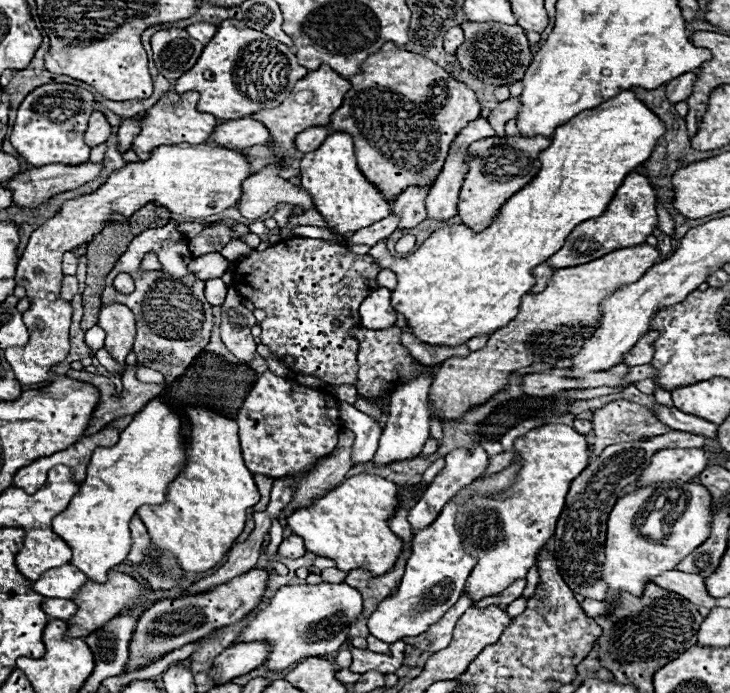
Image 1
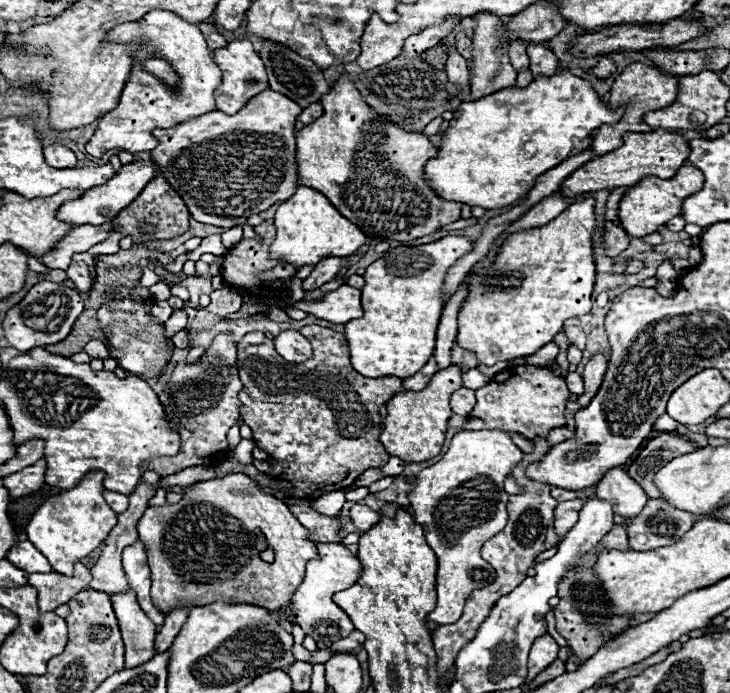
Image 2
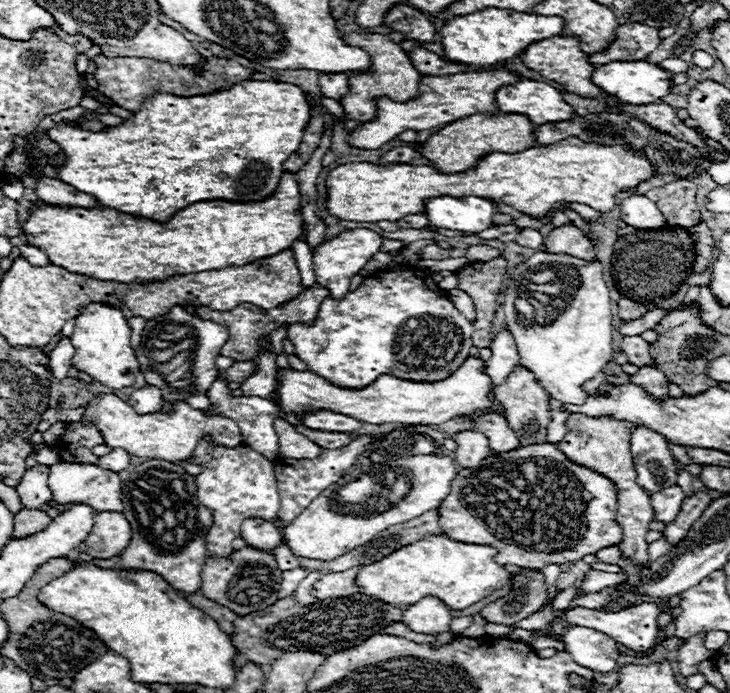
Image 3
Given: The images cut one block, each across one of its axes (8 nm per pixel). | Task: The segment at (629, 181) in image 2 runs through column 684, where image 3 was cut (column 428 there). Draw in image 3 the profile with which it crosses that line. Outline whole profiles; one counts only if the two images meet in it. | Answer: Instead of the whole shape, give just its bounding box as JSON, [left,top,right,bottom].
[422,114,534,172]

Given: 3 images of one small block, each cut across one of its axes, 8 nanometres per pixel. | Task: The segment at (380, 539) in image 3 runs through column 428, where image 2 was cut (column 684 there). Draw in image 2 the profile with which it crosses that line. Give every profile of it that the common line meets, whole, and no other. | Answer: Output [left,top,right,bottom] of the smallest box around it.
[626,498,694,550]

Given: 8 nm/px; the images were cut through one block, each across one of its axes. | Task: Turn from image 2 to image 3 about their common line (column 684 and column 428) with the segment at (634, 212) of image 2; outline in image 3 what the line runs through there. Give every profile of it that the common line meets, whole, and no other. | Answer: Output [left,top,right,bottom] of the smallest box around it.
[326,138,654,222]

